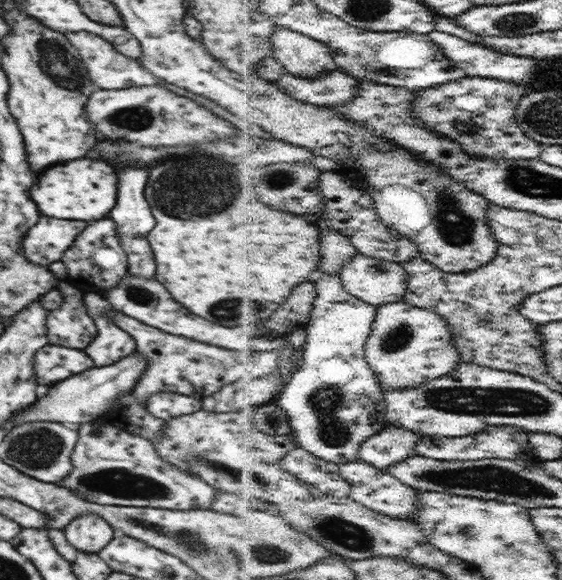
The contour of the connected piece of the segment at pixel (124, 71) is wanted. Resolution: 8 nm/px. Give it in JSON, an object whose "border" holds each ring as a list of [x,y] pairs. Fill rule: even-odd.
{"border":[[[85,31],[81,33],[73,33],[73,35],[65,35],[73,47],[77,49],[77,53],[81,55],[81,61],[85,63],[85,69],[89,73],[89,79],[93,81],[93,85],[97,85],[99,89],[125,89],[127,87],[143,87],[145,85],[159,85],[165,87],[163,79],[147,73],[135,59],[127,59],[125,55],[117,53],[109,43],[105,43],[105,39],[97,37],[97,35],[89,35]]]}

